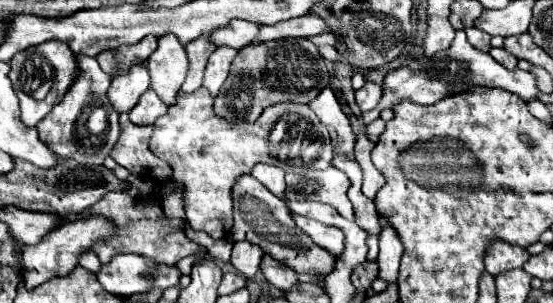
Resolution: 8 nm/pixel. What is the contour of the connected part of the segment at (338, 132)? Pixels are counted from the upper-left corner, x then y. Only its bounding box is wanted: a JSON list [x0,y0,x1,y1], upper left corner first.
[307,86,355,158]

